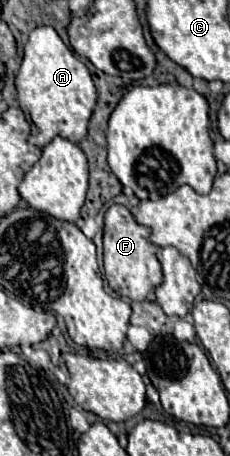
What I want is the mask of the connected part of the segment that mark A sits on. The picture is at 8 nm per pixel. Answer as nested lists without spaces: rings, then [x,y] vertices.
[[[35,27],[25,45],[17,75],[19,107],[29,125],[29,143],[43,149],[55,135],[79,143],[87,135],[87,123],[95,109],[97,91],[87,65],[61,41],[53,27]]]

